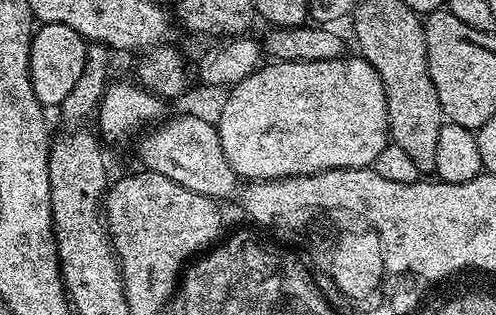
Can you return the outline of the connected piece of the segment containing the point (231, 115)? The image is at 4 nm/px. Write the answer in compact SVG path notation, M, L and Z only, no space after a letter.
M342 56L331 60L311 60L310 62L278 62L273 60L270 61L270 66L268 64L262 65L228 91L230 94L226 96L225 103L221 106L221 115L215 118L215 125L221 137L223 152L237 175L245 180L268 180L271 178L298 178L300 174L317 174L320 170L355 170L372 167L379 152L383 152L383 148L390 141L385 89L383 88L383 80L366 58L349 57Z

